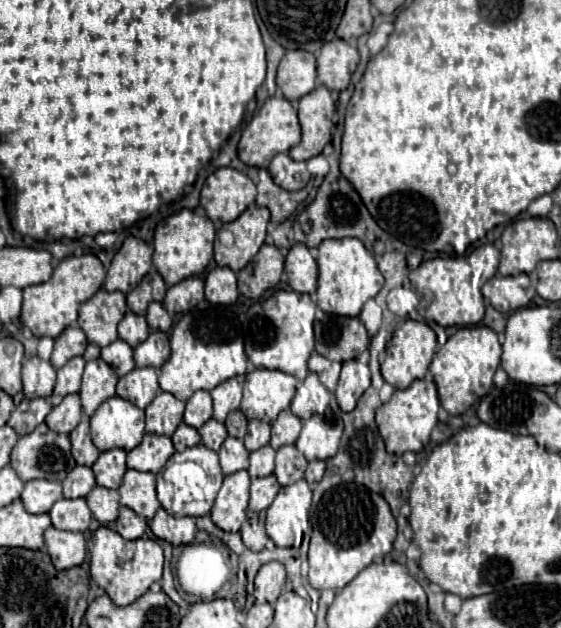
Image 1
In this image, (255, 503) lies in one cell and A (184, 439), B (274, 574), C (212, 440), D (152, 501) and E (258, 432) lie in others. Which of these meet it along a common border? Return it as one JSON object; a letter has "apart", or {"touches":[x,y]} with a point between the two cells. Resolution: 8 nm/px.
{"A":"apart","B":"apart","C":"apart","D":"apart","E":"apart"}

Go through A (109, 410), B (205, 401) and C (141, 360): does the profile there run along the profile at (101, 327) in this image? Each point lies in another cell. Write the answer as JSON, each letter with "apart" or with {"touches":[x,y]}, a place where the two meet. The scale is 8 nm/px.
{"A":"apart","B":"apart","C":"apart"}

